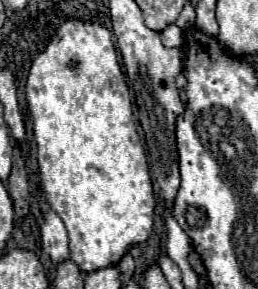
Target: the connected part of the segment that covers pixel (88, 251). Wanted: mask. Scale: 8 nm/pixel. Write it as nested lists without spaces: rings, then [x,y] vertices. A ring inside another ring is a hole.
[[[66,21],[58,31],[58,41],[50,43],[46,51],[32,61],[26,81],[26,99],[34,121],[44,197],[68,229],[70,257],[86,273],[118,265],[132,245],[144,243],[152,237],[156,197],[146,151],[132,115],[130,91],[112,43],[112,33],[98,23]]]

